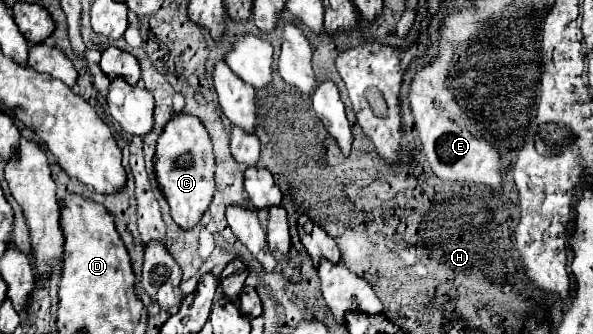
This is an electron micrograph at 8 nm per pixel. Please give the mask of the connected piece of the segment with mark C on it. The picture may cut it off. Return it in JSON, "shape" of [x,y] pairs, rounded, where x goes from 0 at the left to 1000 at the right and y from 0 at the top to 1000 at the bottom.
{"shape":[[[320,341],[293,347],[263,431],[263,539],[304,683],[327,683],[361,587],[361,455],[344,371]]]}

